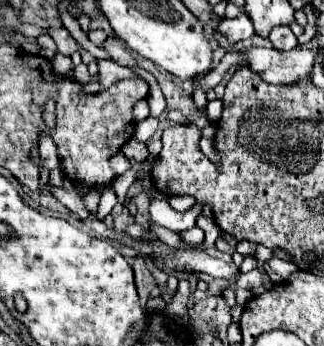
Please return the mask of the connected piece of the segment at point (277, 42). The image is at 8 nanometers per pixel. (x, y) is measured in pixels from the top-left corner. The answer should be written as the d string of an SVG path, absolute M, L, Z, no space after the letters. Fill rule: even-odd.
M276 27L276 29L272 29L268 39L272 41L272 45L276 49L292 49L292 47L298 45L296 35L290 31L290 27Z

